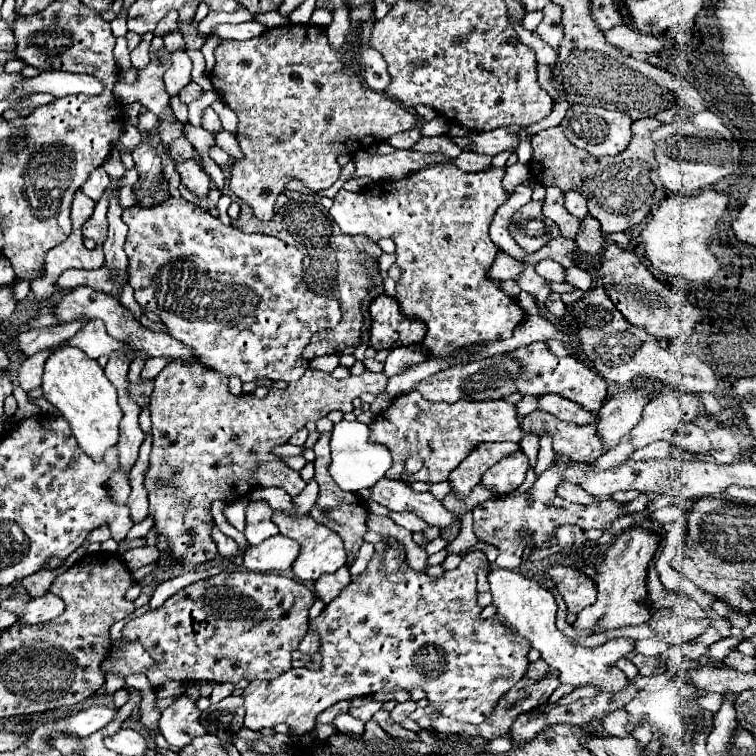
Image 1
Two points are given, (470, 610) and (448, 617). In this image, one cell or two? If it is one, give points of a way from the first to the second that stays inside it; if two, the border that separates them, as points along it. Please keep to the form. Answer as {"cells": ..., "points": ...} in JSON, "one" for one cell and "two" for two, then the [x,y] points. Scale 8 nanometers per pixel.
{"cells":"one","points":[[460,616]]}

